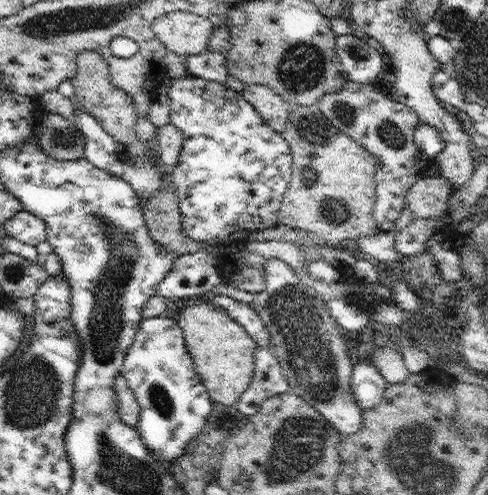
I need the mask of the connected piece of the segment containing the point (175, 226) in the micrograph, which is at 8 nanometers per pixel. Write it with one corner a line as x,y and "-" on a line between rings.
162,189
157,195
142,203
148,234
159,246
163,246
176,257
194,254
200,248
182,228
179,201
174,189

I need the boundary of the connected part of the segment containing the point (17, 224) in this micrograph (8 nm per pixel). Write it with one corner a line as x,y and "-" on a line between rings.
24,209
11,216
2,226
8,237
18,239
27,245
36,246
47,240
44,220

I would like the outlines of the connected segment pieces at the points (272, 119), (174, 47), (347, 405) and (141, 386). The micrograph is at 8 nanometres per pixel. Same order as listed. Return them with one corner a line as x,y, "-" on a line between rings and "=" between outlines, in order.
249,84
242,88
240,94
258,111
266,124
276,132
285,131
293,105
284,101
272,87
266,84
=
184,10
170,11
156,17
151,27
158,40
180,56
209,50
209,39
215,29
208,18
=
267,260
265,284
263,292
246,293
223,281
208,294
211,293
211,297
230,296
248,304
268,329
272,350
275,351
291,391
333,424
340,438
360,432
363,414
351,389
354,367
345,342
350,334
345,333
330,316
328,304
322,301
313,288
305,287
283,260
=
175,312
143,318
121,369
121,375
127,380
141,408
134,429
166,466
182,456
188,441
202,432
213,403
200,375
195,371
183,336

